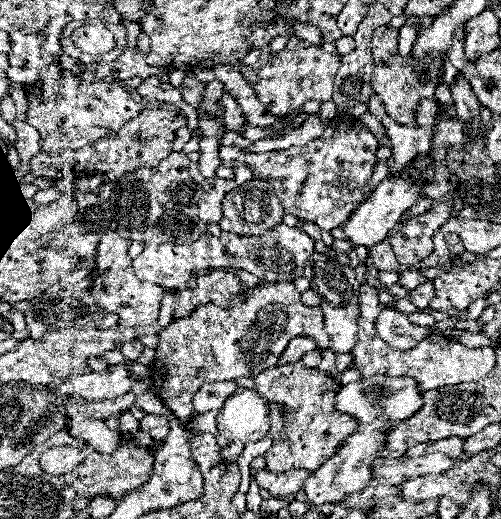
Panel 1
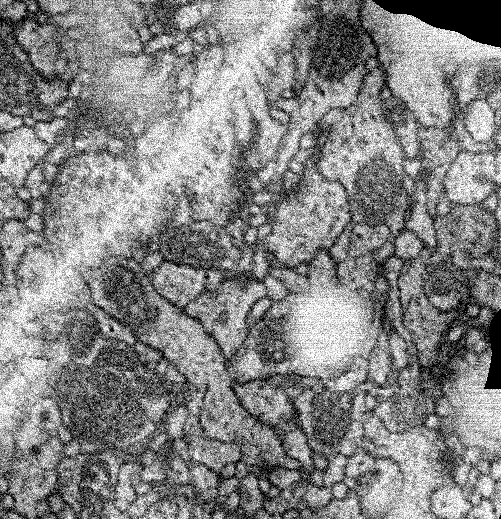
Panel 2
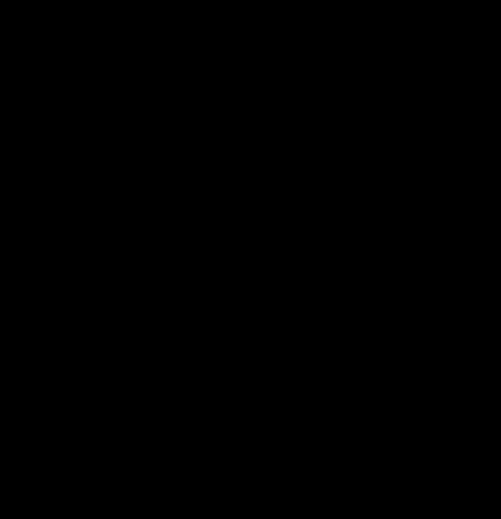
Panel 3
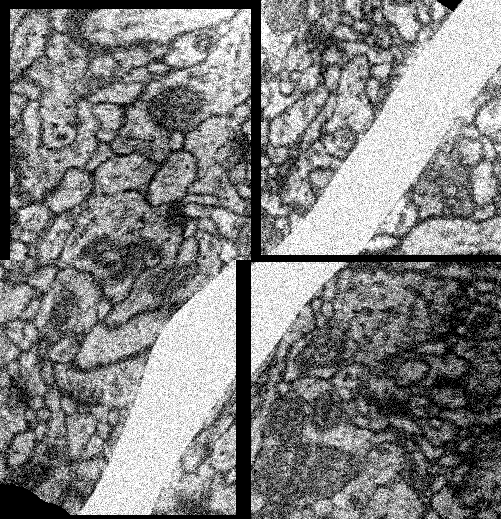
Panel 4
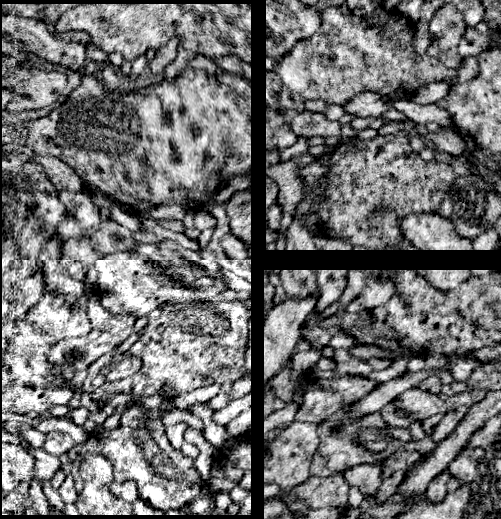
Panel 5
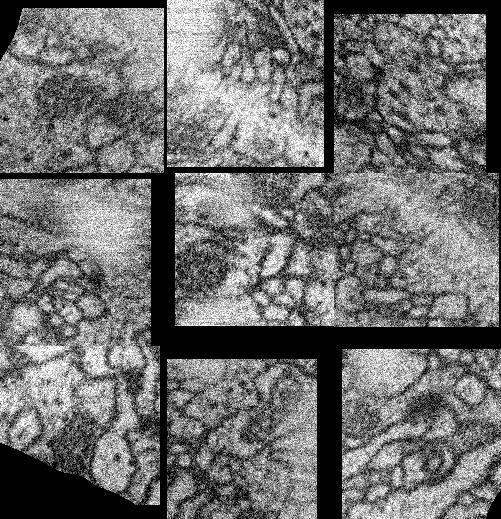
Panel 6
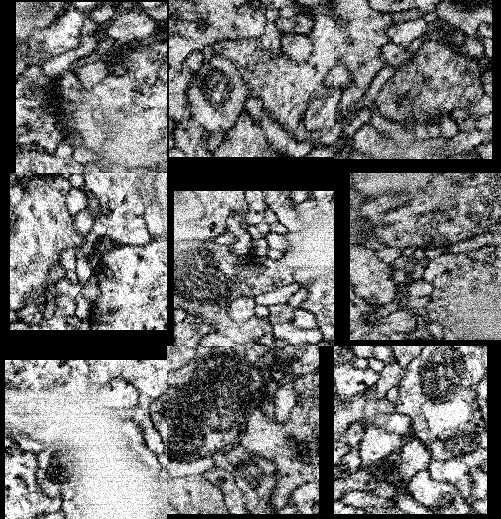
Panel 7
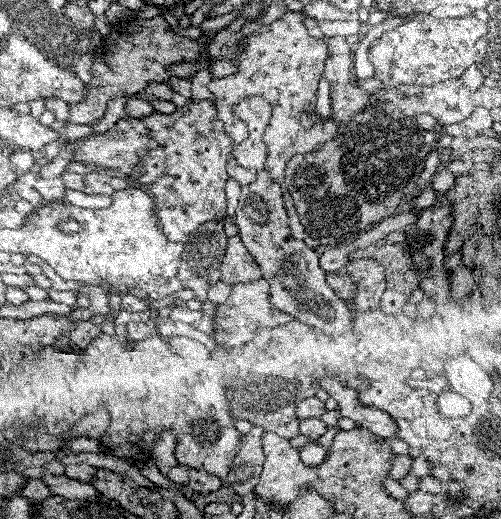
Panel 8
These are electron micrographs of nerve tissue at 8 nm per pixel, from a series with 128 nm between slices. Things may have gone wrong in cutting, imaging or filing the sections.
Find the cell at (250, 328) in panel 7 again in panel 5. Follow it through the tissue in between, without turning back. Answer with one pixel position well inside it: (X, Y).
(129, 492)

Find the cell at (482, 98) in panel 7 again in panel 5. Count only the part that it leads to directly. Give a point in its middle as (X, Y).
(447, 26)

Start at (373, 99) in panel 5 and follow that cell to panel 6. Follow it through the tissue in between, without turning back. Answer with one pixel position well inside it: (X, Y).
(449, 161)

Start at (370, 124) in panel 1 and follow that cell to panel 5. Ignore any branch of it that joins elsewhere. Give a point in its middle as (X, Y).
(363, 175)

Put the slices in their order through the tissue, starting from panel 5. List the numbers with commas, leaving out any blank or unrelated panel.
5, 6, 1, 4, 2, 8, 7

